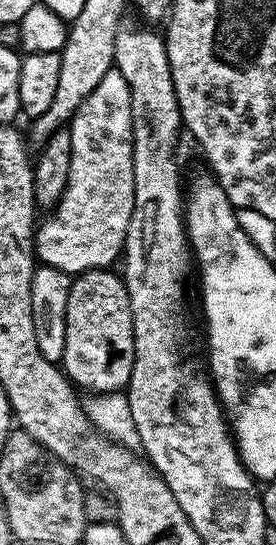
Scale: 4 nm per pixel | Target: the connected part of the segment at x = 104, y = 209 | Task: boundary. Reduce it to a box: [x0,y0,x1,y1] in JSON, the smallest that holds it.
[34,68,134,276]

